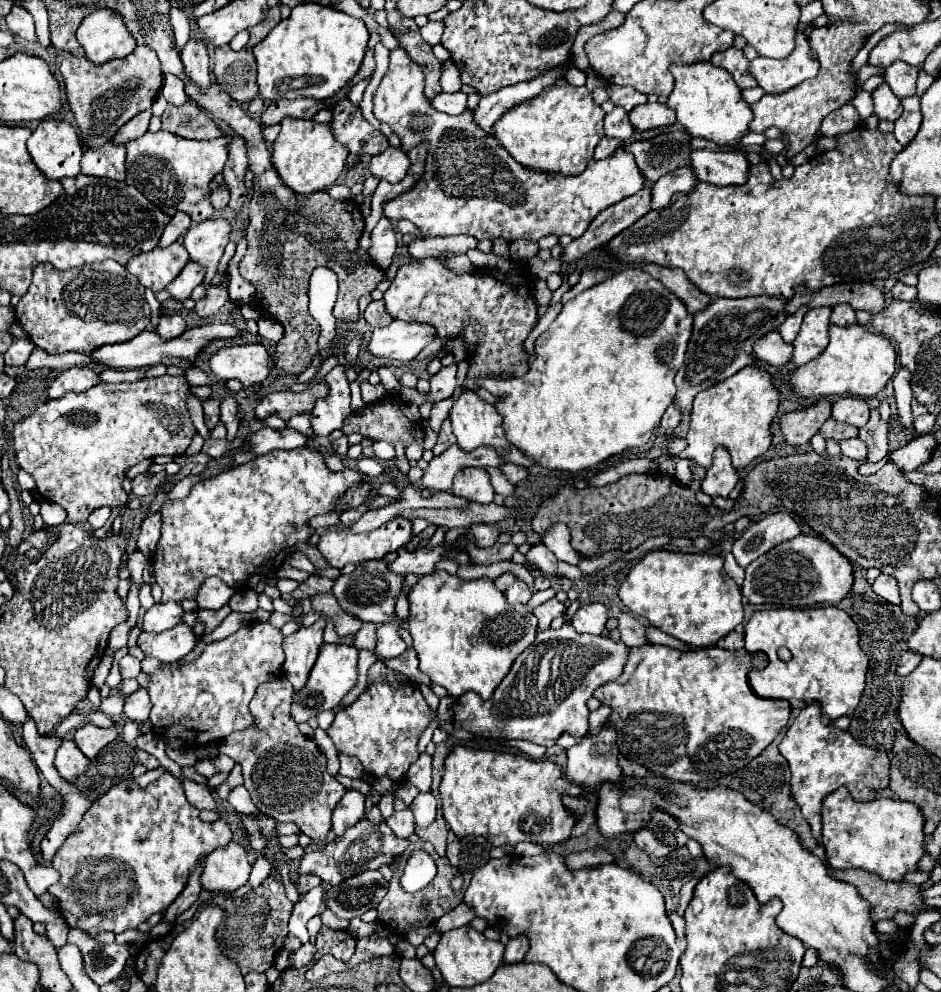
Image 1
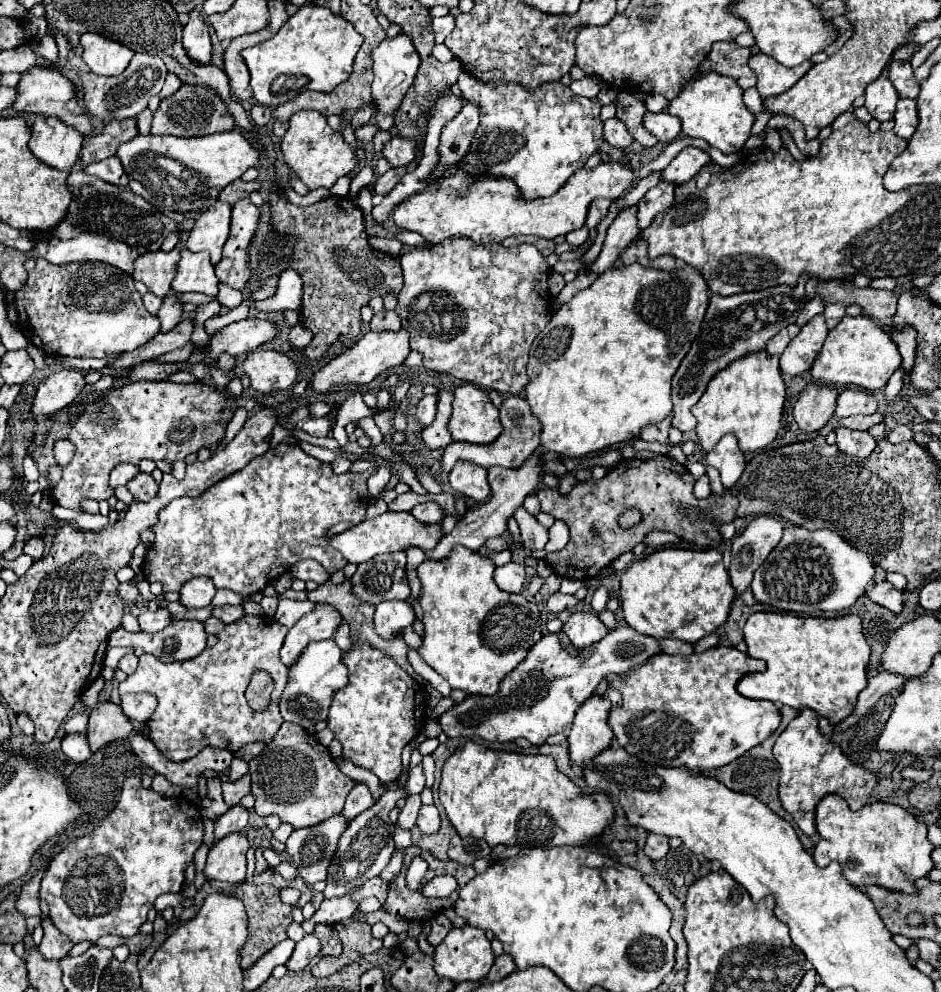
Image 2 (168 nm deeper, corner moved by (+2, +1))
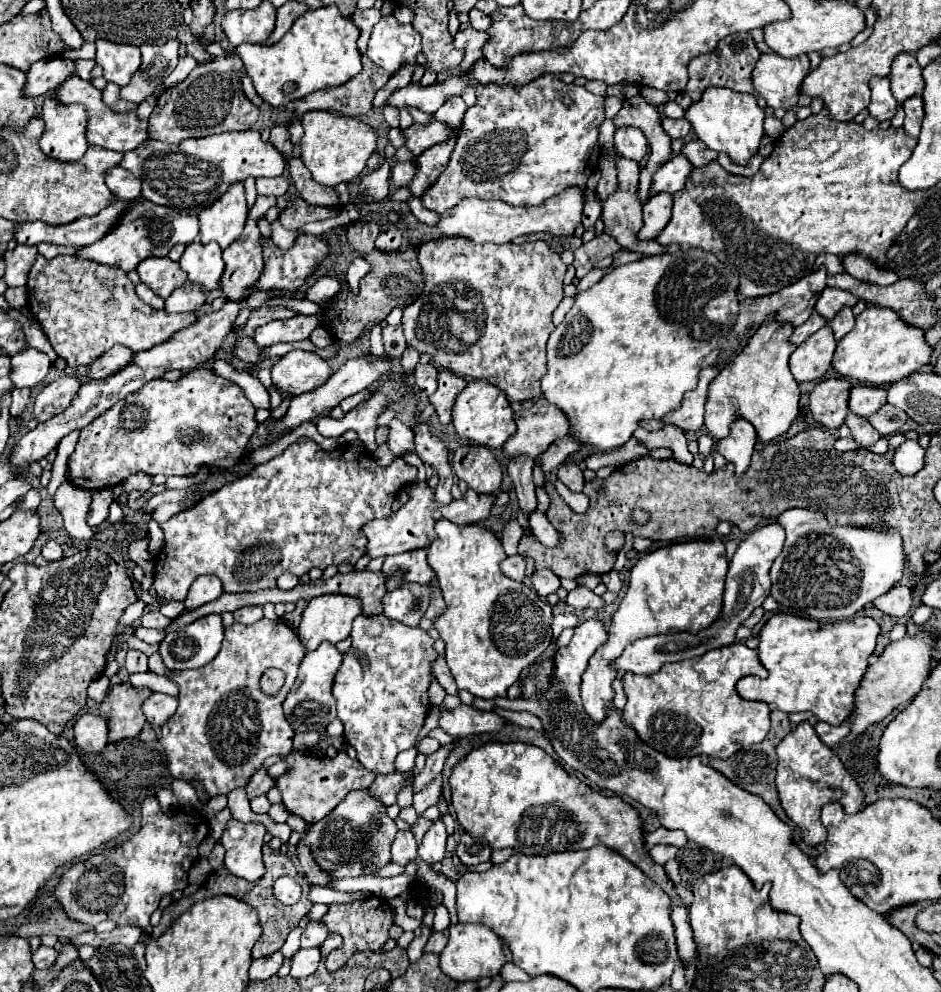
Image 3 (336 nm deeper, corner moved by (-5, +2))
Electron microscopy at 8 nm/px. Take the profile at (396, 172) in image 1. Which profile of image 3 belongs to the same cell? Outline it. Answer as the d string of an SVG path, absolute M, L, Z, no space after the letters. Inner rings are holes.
M432 120L428 126L420 126L420 124L412 124L410 128L406 128L404 132L406 138L406 148L412 152L412 156L420 156L424 150L432 148L438 142L444 142L450 134L450 128L446 128L444 124L440 124L438 120Z

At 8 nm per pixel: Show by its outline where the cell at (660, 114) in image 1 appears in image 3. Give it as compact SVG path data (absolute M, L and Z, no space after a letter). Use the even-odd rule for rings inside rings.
M662 118L662 128L666 130L666 134L672 138L672 140L678 140L678 138L684 138L688 132L690 132L690 124L686 118Z

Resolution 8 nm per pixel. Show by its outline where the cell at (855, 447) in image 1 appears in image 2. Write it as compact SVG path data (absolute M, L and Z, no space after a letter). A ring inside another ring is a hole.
M837 427L837 447L843 453L857 455L857 457L869 457L869 453L877 447L875 439L867 431L851 431L847 427Z

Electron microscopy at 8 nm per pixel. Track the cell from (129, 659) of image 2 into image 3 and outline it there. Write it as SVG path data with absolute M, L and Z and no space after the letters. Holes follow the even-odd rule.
M128 650L124 668L128 672L144 672L144 670L148 670L148 658L146 658L146 654L138 652L138 650Z

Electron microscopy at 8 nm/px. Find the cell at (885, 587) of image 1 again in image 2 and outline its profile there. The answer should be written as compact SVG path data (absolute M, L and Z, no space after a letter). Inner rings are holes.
M889 581L875 583L875 585L867 591L867 597L869 597L873 603L877 603L877 605L889 609L889 611L901 613L901 609L903 609L903 593L901 593L899 589L895 589Z

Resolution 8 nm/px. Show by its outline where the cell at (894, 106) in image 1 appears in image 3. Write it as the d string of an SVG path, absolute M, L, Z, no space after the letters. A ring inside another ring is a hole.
M876 76L870 80L870 90L872 90L872 100L868 104L870 116L874 116L880 122L892 120L898 110L898 100L890 92L890 80Z

